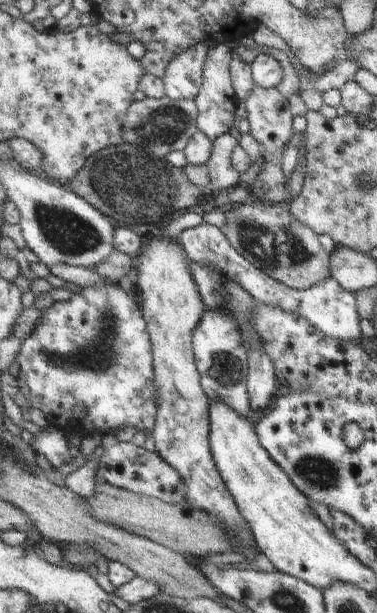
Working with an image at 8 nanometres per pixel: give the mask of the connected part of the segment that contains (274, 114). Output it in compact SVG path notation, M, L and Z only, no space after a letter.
M253 84L248 97L244 99L248 131L247 133L258 143L260 147L260 157L267 161L279 161L282 149L292 141L293 115L289 112L287 99L284 99L276 88L262 88Z

